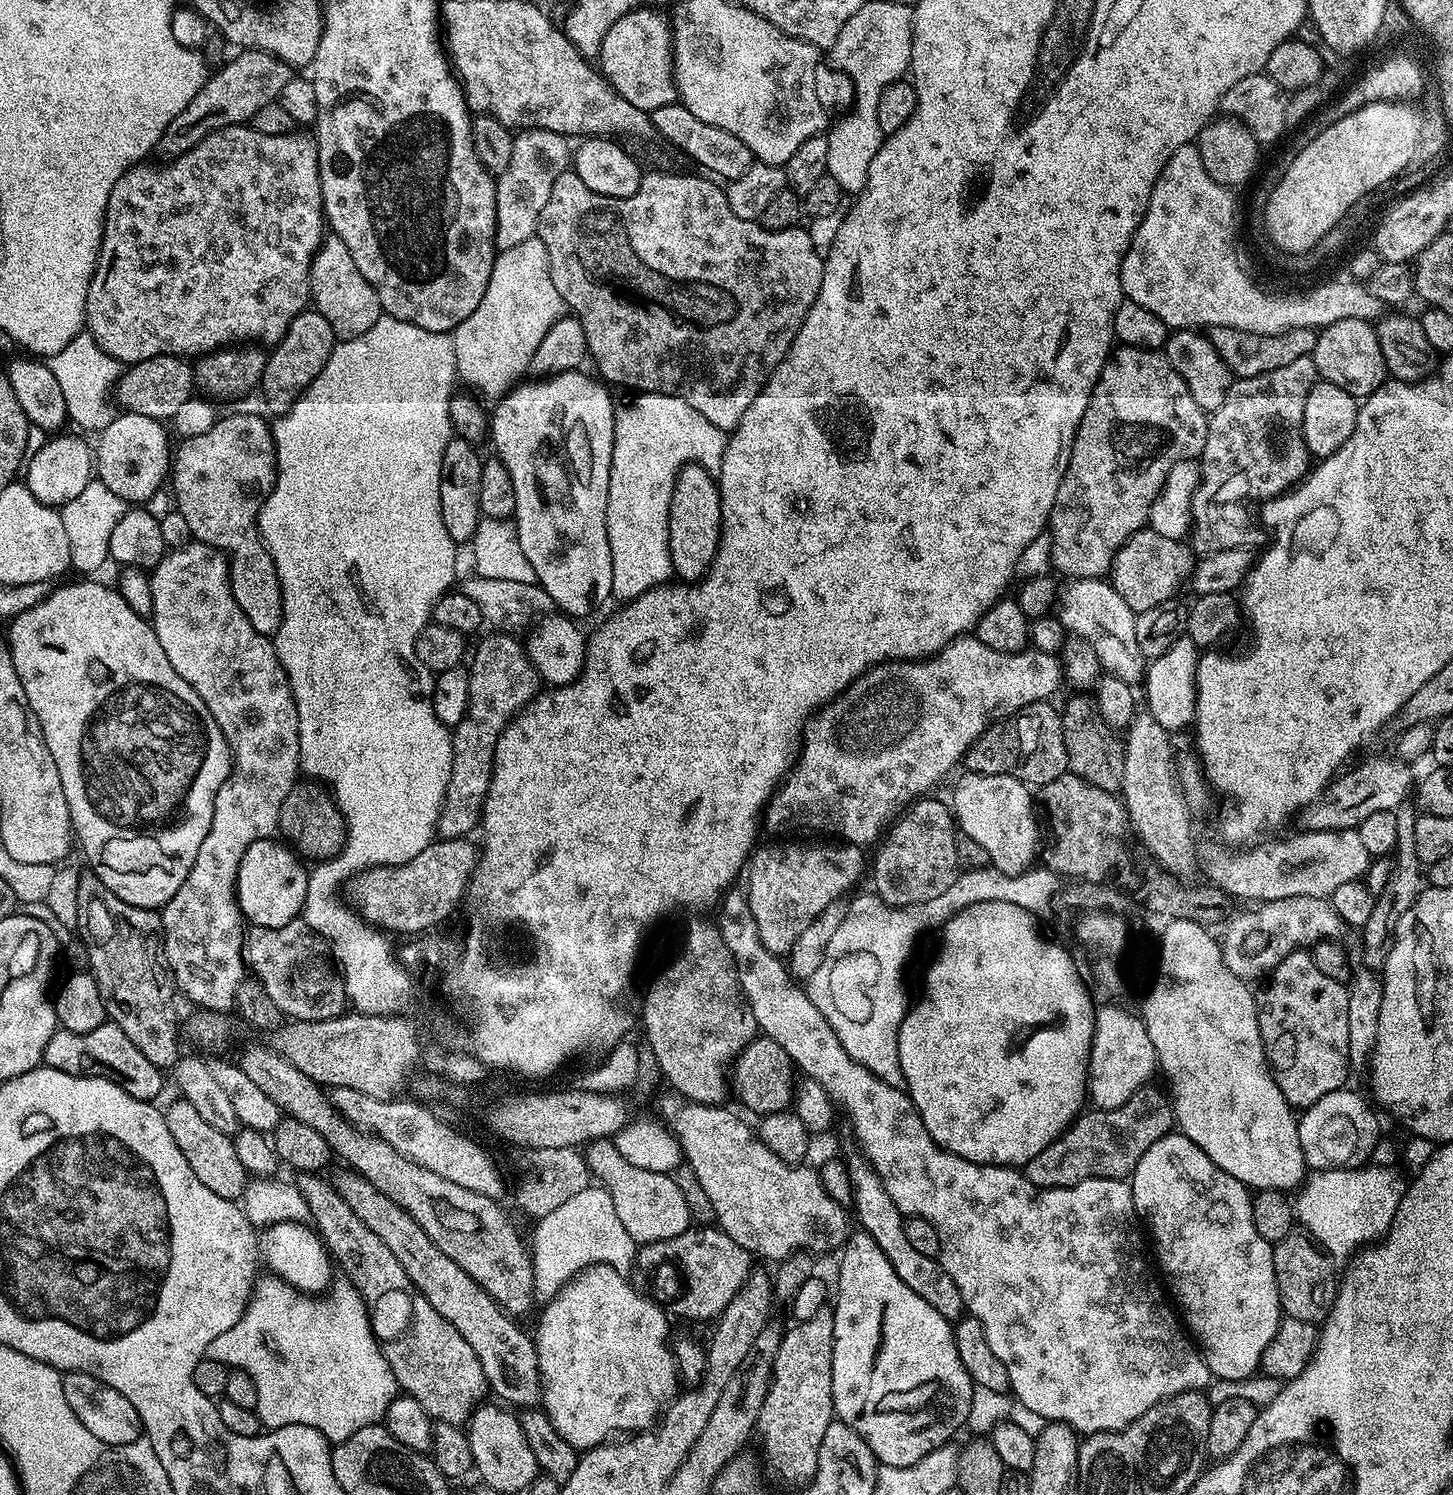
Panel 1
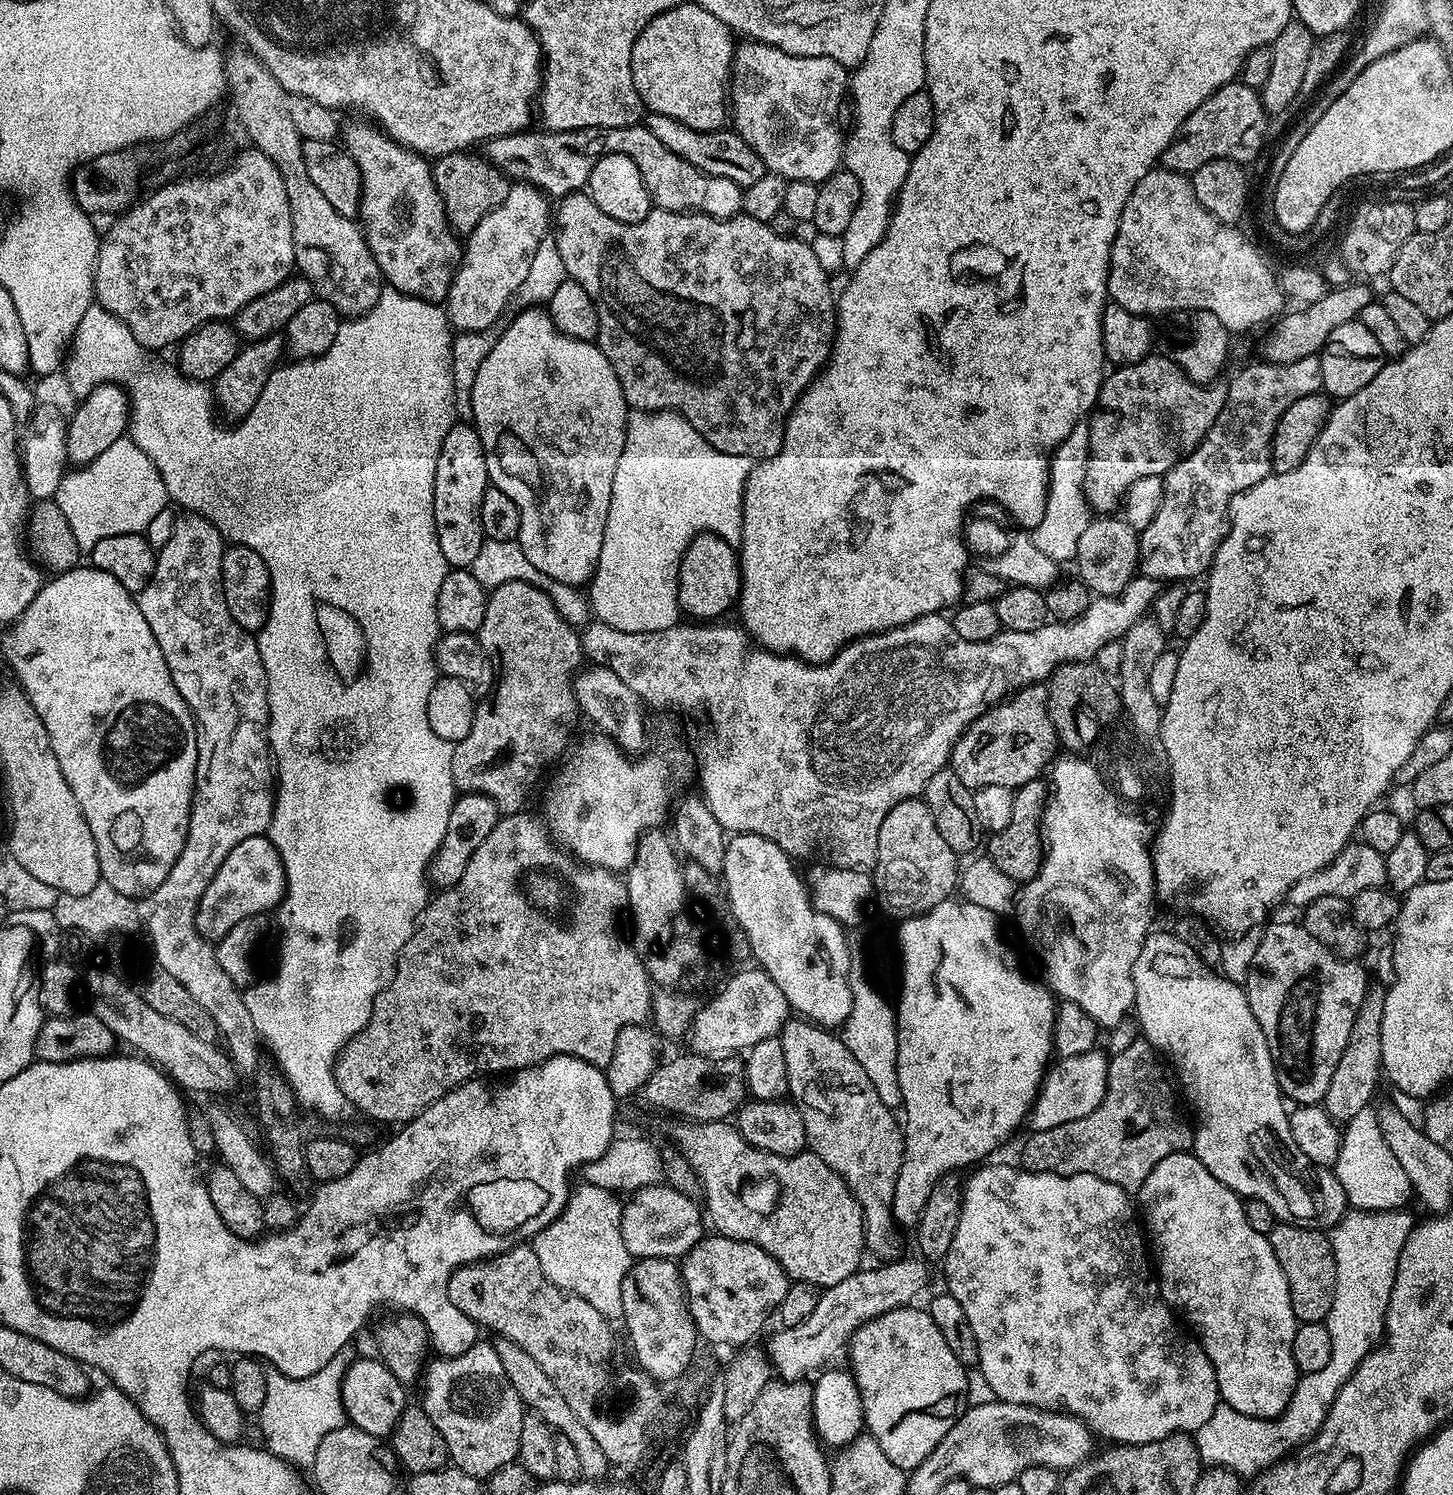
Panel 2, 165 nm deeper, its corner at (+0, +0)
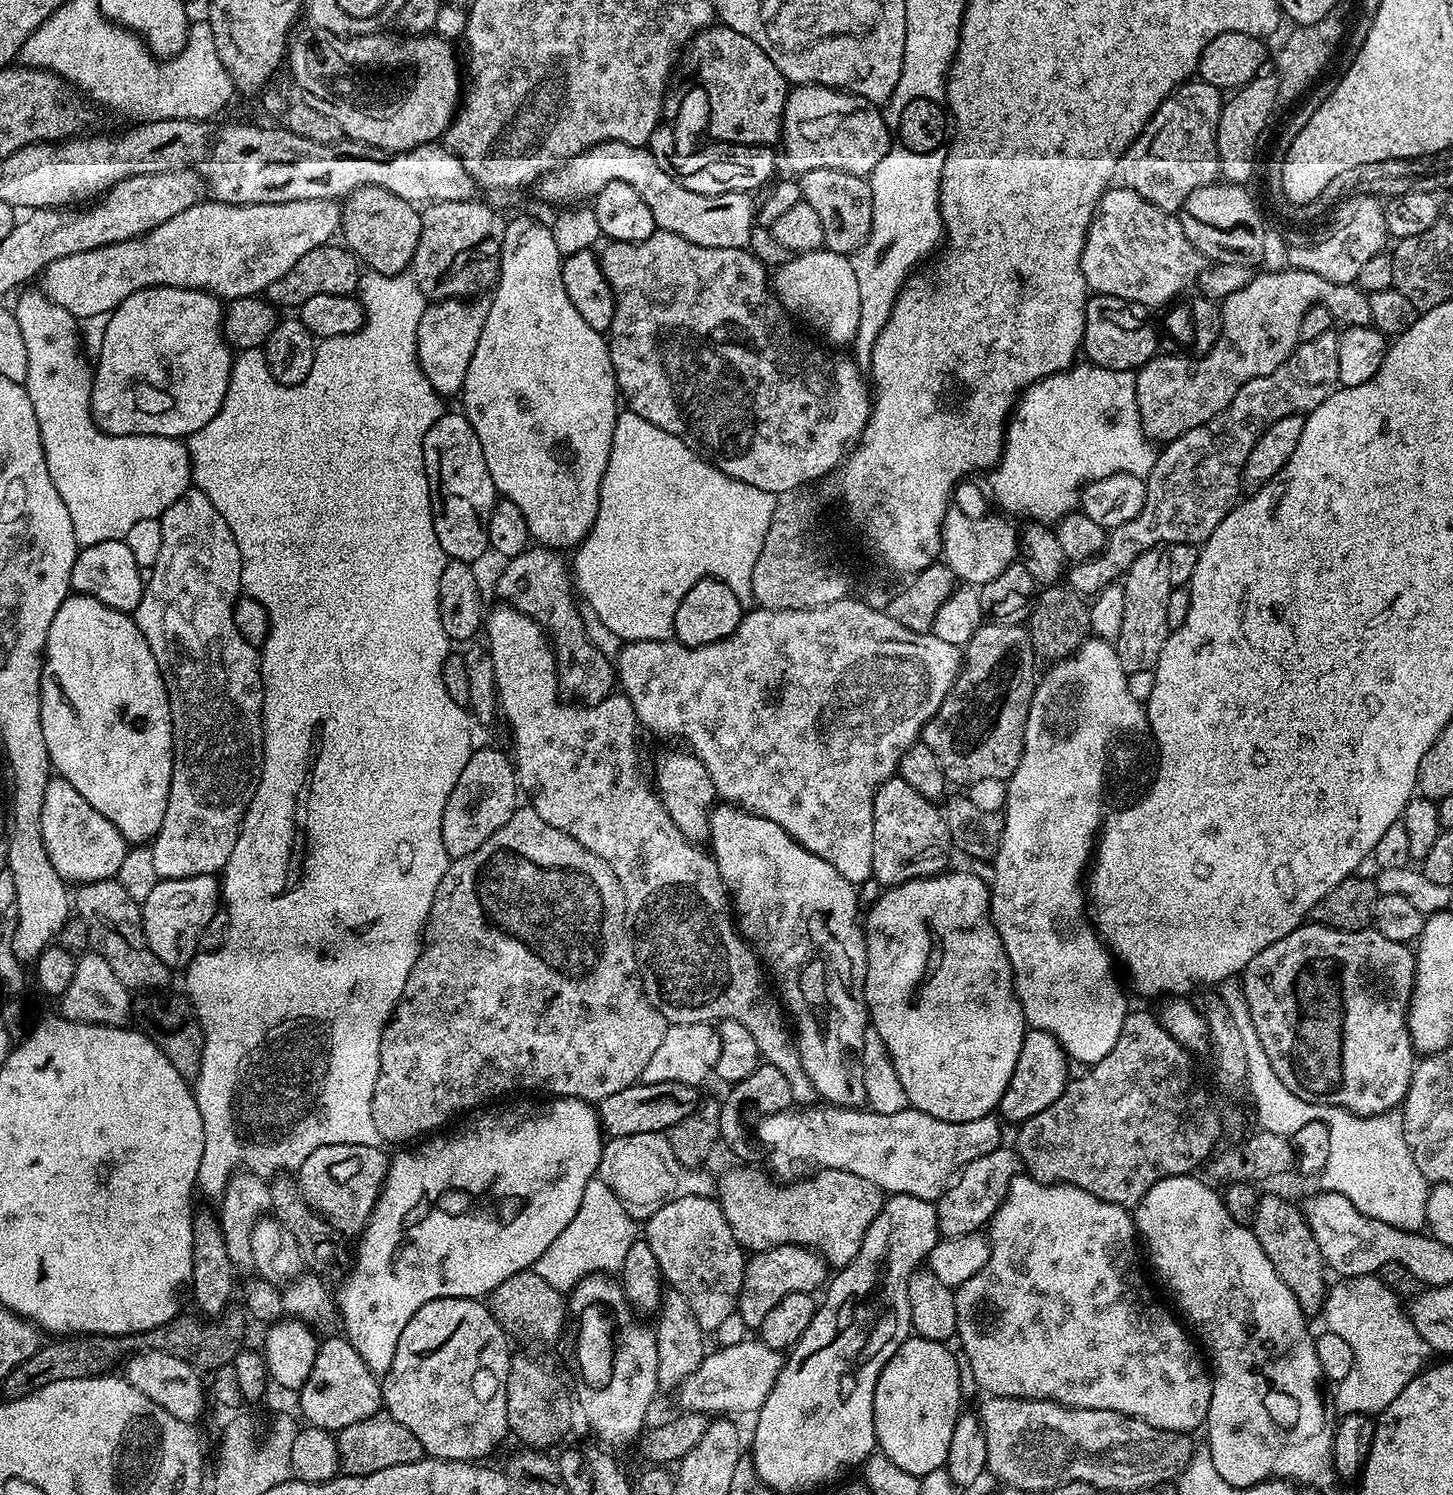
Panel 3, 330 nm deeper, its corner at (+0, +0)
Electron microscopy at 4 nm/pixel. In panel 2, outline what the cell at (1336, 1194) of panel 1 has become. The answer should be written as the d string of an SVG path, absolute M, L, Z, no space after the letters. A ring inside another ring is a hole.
M1395 1208L1385 1212L1363 1212L1361 1210L1345 1211L1344 1217L1330 1230L1334 1262L1336 1263L1336 1293L1334 1306L1330 1306L1327 1318L1328 1333L1330 1334L1330 1362L1317 1372L1305 1372L1297 1379L1296 1389L1280 1416L1270 1420L1259 1420L1246 1414L1238 1414L1229 1404L1217 1404L1214 1414L1194 1434L1196 1449L1201 1461L1214 1468L1226 1468L1235 1472L1241 1478L1255 1478L1266 1468L1279 1464L1293 1450L1312 1439L1322 1422L1328 1416L1330 1406L1342 1390L1342 1386L1354 1374L1354 1370L1368 1357L1368 1353L1381 1343L1384 1334L1384 1316L1388 1312L1388 1303L1392 1287L1396 1281L1398 1258L1402 1254L1402 1246L1406 1246L1406 1238L1412 1233L1414 1219L1404 1208Z

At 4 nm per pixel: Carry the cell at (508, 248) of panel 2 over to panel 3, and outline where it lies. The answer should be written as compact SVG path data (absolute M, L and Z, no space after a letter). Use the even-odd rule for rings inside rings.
M442 300L432 302L425 307L422 322L418 322L416 335L416 357L420 369L426 374L428 381L439 392L441 397L449 398L464 387L466 370L470 366L470 358L474 358L474 350L484 332L485 309L472 308L468 316L452 316L453 301Z

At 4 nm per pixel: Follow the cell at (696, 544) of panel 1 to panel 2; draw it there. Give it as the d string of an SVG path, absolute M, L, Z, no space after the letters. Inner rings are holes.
M701 532L693 538L678 570L678 602L681 613L696 622L716 622L723 612L733 611L740 599L740 558L737 549L715 536L712 532Z

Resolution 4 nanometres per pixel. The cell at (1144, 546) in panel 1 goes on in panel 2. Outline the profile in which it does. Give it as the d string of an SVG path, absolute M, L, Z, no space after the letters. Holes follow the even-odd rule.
M1100 516L1089 521L1085 533L1078 540L1078 550L1074 567L1077 568L1077 577L1087 585L1093 595L1116 596L1129 584L1139 569L1140 541L1139 533L1132 529L1129 523L1120 516Z

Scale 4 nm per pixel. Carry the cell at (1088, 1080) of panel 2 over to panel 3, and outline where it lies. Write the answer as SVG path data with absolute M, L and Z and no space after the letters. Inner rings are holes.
M804 1106L799 1110L789 1110L761 1119L758 1139L761 1145L772 1151L776 1164L788 1168L791 1164L816 1164L817 1169L833 1168L858 1174L874 1182L885 1194L902 1192L907 1196L916 1196L919 1200L935 1202L939 1200L950 1181L974 1158L990 1154L1002 1146L1000 1124L995 1115L974 1118L970 1122L942 1122L930 1118L930 1114L920 1112L911 1106L898 1110L898 1114L878 1114L860 1108L842 1108L839 1106Z

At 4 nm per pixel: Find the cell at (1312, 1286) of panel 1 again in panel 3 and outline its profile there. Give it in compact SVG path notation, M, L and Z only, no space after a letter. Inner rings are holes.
M1264 1194L1258 1202L1256 1220L1250 1227L1258 1238L1266 1258L1270 1258L1270 1266L1274 1266L1278 1278L1286 1282L1290 1294L1294 1294L1305 1317L1319 1317L1324 1306L1324 1299L1328 1297L1330 1280L1324 1277L1326 1265L1318 1250L1318 1242L1314 1242L1314 1234L1306 1222L1303 1211L1297 1205L1295 1208L1284 1196Z

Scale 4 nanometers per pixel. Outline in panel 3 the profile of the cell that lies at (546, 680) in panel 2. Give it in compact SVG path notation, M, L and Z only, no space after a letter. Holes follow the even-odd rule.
M529 546L522 554L511 557L504 573L496 580L496 592L505 605L517 608L522 614L538 622L552 641L552 650L558 661L558 679L561 693L585 704L596 704L613 695L617 687L613 661L605 658L590 642L582 622L580 604L574 591L570 568L564 565L559 551L543 546Z

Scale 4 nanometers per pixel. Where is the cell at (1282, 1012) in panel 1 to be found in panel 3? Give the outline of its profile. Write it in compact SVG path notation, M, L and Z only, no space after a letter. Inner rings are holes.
M1305 922L1290 934L1286 934L1286 938L1278 938L1278 942L1254 954L1252 961L1243 970L1242 979L1244 1000L1248 1004L1248 1013L1258 1034L1258 1042L1262 1042L1262 1050L1266 1050L1270 1066L1274 1074L1278 1074L1286 1090L1314 1105L1328 1104L1324 1106L1335 1106L1340 1110L1354 1112L1358 1116L1374 1116L1381 1112L1393 1111L1403 1105L1412 1081L1412 1069L1418 1063L1418 1053L1412 1047L1406 1015L1408 1003L1412 1001L1412 990L1416 987L1416 957L1409 945L1390 942L1390 938L1377 932L1375 927L1363 928L1357 932L1343 932L1337 928L1327 928L1319 922Z

